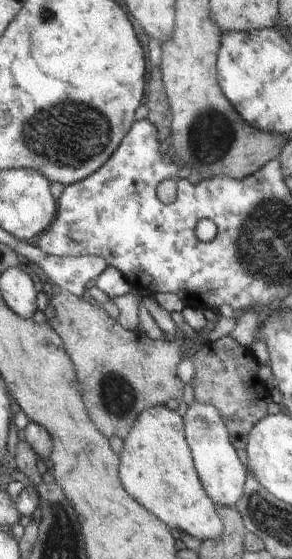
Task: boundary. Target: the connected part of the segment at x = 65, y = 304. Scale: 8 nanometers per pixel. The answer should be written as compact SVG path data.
M48 284L48 291L50 294L50 299L48 303L48 308L45 310L46 319L49 324L52 326L54 332L61 337L61 340L64 342L65 352L68 354L70 360L73 361L74 368L78 368L78 384L82 384L82 396L86 396L86 408L90 408L90 420L93 421L93 424L97 426L102 434L105 437L118 436L122 440L126 439L129 436L129 433L132 431L138 416L146 410L146 408L156 407L156 406L164 406L166 402L172 398L172 400L182 400L182 380L178 378L178 374L176 374L176 368L178 368L178 364L180 364L180 356L184 355L184 343L189 341L190 339L197 338L197 336L202 336L202 338L206 339L206 341L216 342L220 339L227 338L227 335L234 330L237 322L237 316L239 313L236 313L235 317L225 318L220 317L216 322L216 327L209 334L199 333L199 331L191 332L185 328L184 332L181 336L176 336L174 338L167 338L166 340L151 340L146 336L142 331L137 330L126 330L126 328L122 328L120 324L118 324L117 320L113 320L108 316L105 310L100 306L100 304L96 304L91 301L89 298L76 297L72 294L61 291L60 287L55 285L52 286Z

